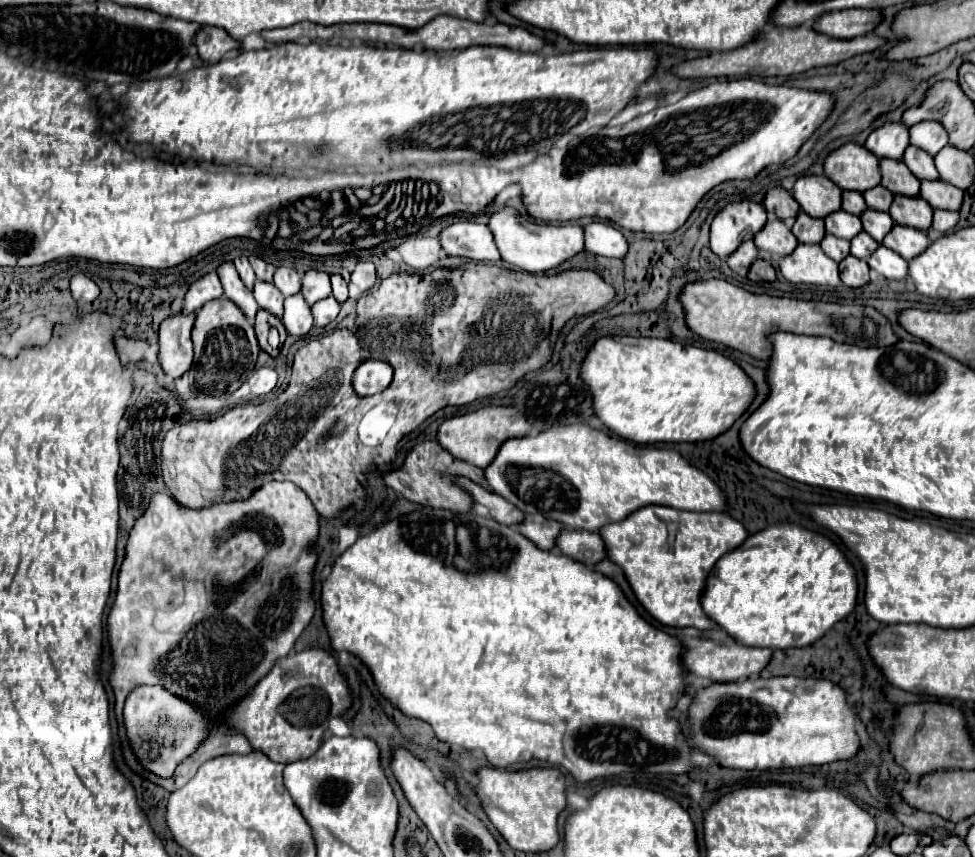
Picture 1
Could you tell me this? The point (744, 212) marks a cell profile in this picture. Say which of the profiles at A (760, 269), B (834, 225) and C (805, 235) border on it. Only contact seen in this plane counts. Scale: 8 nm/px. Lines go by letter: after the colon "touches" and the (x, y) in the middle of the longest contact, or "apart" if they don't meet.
A: apart
B: apart
C: apart

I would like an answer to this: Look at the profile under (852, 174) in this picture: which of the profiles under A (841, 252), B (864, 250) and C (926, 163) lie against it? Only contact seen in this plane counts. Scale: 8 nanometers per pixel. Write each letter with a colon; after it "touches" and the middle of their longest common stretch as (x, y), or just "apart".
A: apart
B: apart
C: apart

